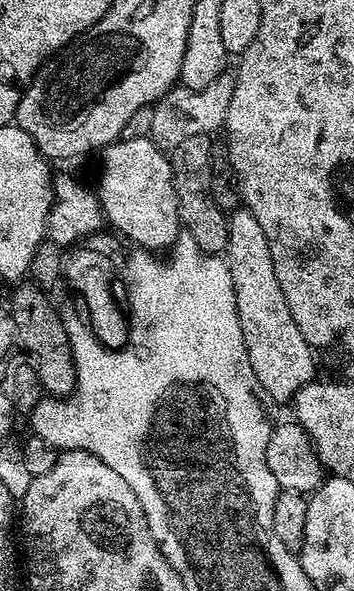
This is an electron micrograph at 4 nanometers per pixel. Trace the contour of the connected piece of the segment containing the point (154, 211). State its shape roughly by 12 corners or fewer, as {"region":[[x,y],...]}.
{"region":[[150,136],[102,157],[97,196],[131,241],[178,241],[170,156]]}

